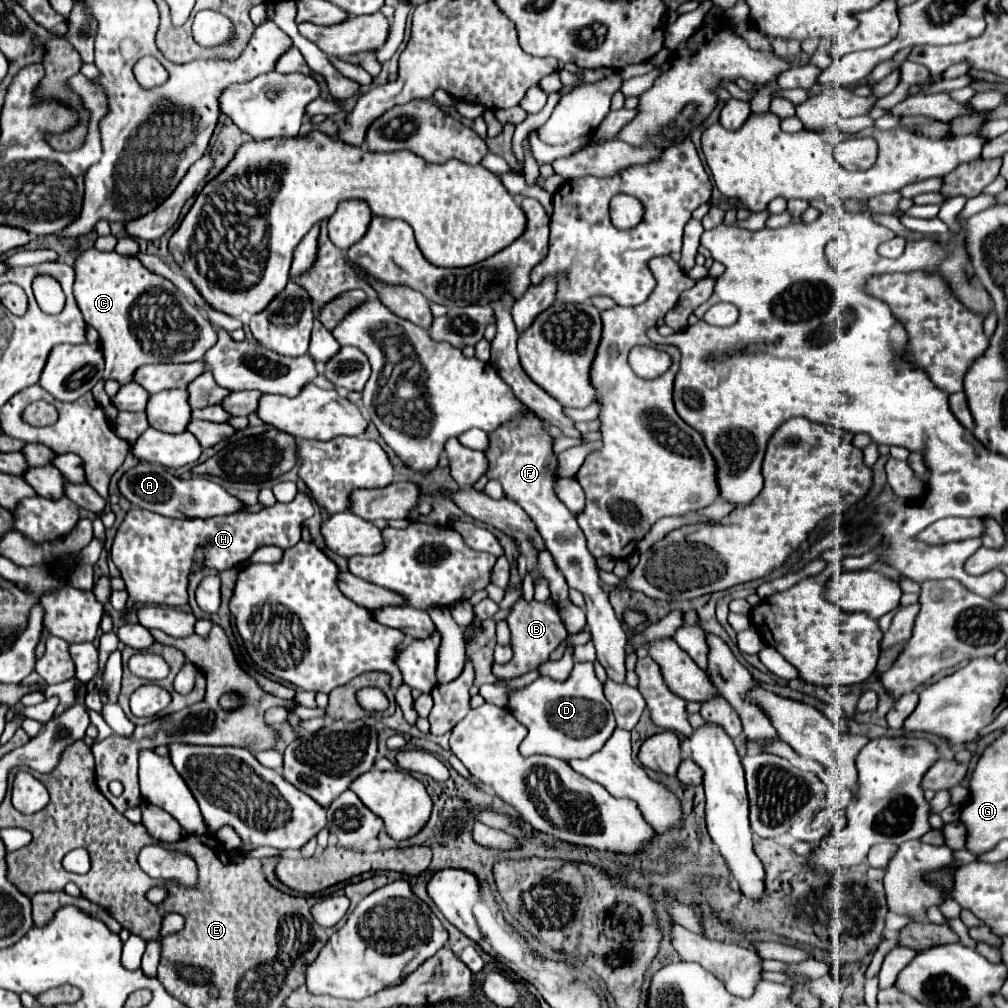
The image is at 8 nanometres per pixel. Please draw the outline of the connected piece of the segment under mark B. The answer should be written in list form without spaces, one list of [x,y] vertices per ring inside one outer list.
[[[520,595],[520,599],[510,607],[506,623],[508,623],[512,639],[514,639],[514,645],[512,645],[514,657],[506,665],[494,665],[492,667],[492,673],[498,679],[514,679],[514,677],[520,677],[520,675],[536,669],[540,663],[548,661],[550,653],[556,647],[560,647],[562,641],[568,637],[568,631],[566,631],[562,619],[560,619],[560,613],[558,613],[558,607],[556,607],[554,599],[546,599],[544,603],[540,603],[536,599],[526,601]]]

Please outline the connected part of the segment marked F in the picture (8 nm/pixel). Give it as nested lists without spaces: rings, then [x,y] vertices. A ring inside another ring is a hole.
[[[534,413],[522,415],[512,419],[510,423],[502,425],[498,431],[490,433],[490,449],[486,451],[490,471],[488,477],[496,477],[502,481],[504,493],[508,499],[516,501],[528,517],[534,521],[546,549],[552,553],[556,567],[568,581],[568,587],[578,589],[586,601],[586,617],[590,625],[590,633],[594,639],[594,647],[598,653],[600,665],[606,669],[608,679],[614,683],[626,683],[626,633],[608,601],[608,593],[602,589],[602,581],[598,575],[596,559],[586,547],[586,537],[576,523],[576,515],[556,497],[554,493],[554,469],[556,469],[556,455],[552,453],[552,439],[544,433],[542,421],[534,417]]]

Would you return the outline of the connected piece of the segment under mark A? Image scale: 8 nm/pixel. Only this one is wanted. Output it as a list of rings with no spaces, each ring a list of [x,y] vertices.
[[[140,463],[128,469],[118,481],[118,491],[132,505],[158,513],[162,517],[174,517],[174,519],[194,519],[194,517],[206,519],[206,517],[216,517],[216,515],[238,513],[242,509],[242,503],[236,497],[228,495],[218,483],[206,477],[184,481],[184,479],[174,477],[166,467],[156,465],[156,463]]]

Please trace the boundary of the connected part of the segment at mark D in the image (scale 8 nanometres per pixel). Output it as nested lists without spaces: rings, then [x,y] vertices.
[[[576,663],[570,677],[562,683],[538,677],[528,687],[510,695],[508,709],[528,729],[528,735],[520,745],[522,755],[542,753],[564,761],[586,759],[602,749],[616,729],[610,703],[602,693],[600,681],[596,679],[594,663]]]

